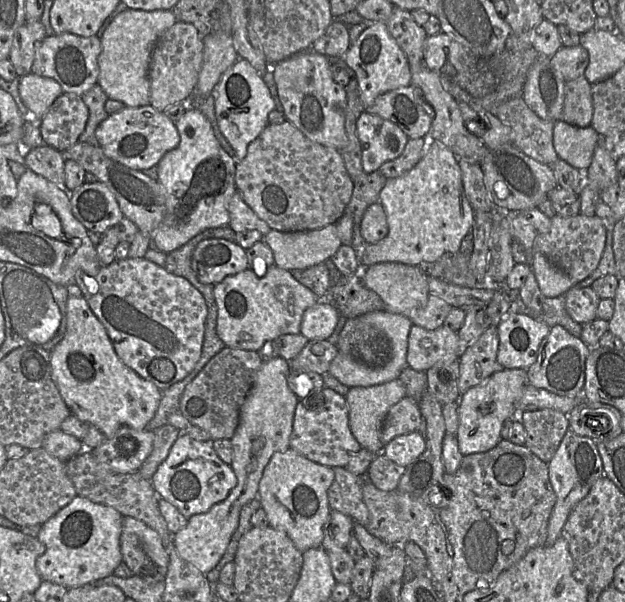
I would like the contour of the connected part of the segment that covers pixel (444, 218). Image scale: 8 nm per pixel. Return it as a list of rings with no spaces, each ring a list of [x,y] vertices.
[[[429,137],[427,145],[424,156],[411,170],[387,179],[380,191],[388,234],[378,243],[357,250],[363,268],[381,262],[430,264],[445,253],[459,251],[462,239],[472,232],[475,211],[464,191],[458,158],[448,147]]]

